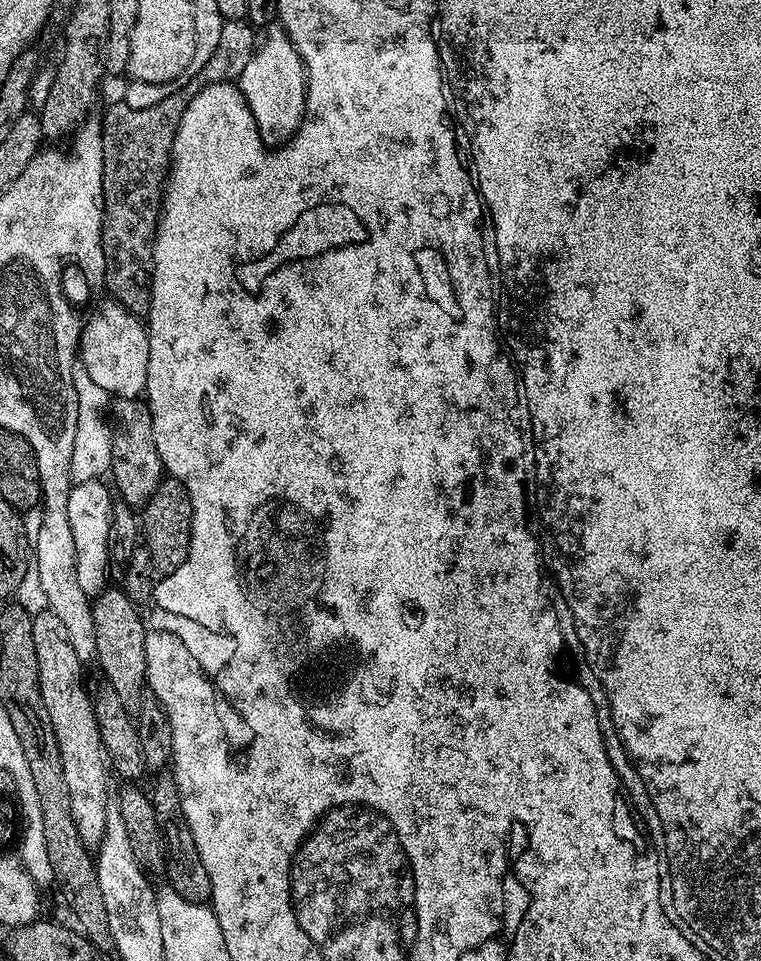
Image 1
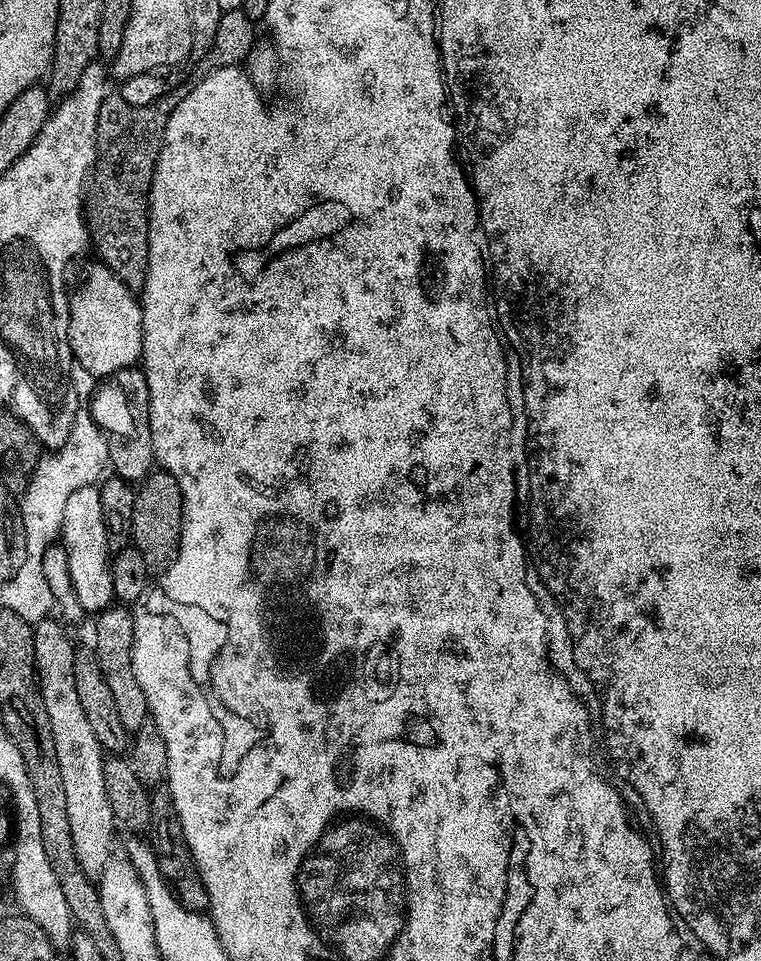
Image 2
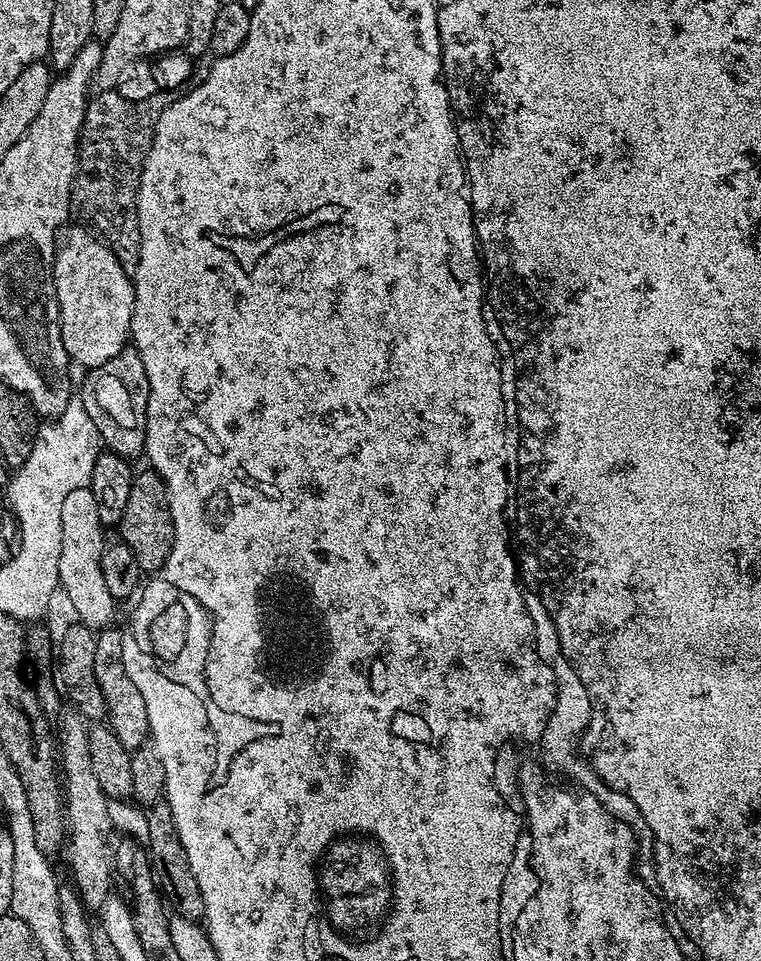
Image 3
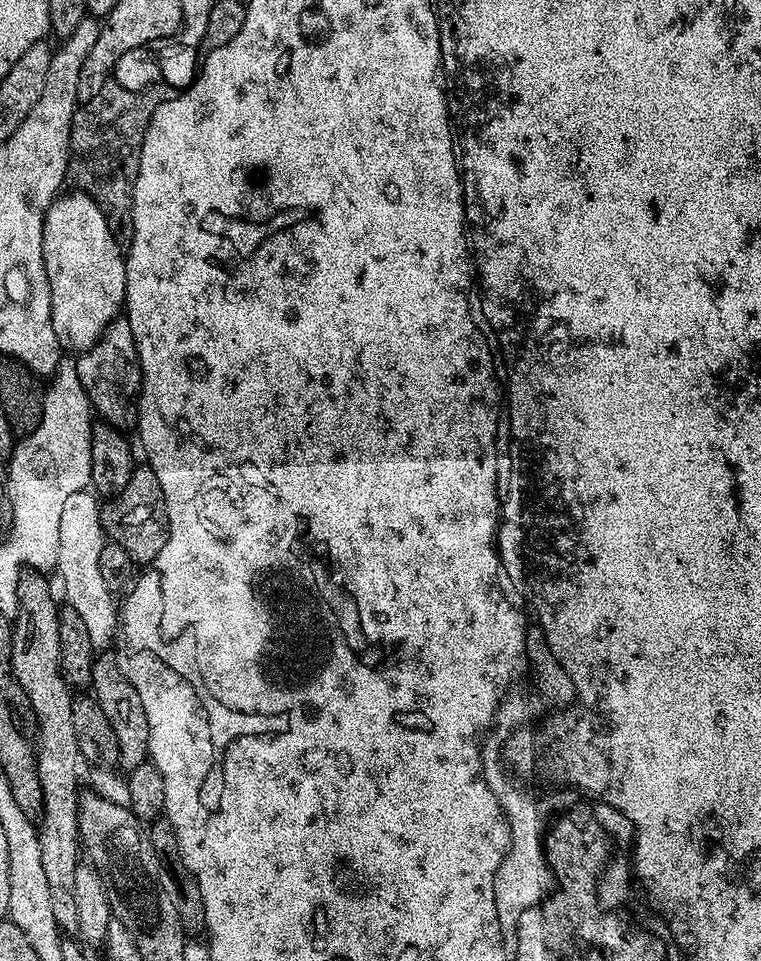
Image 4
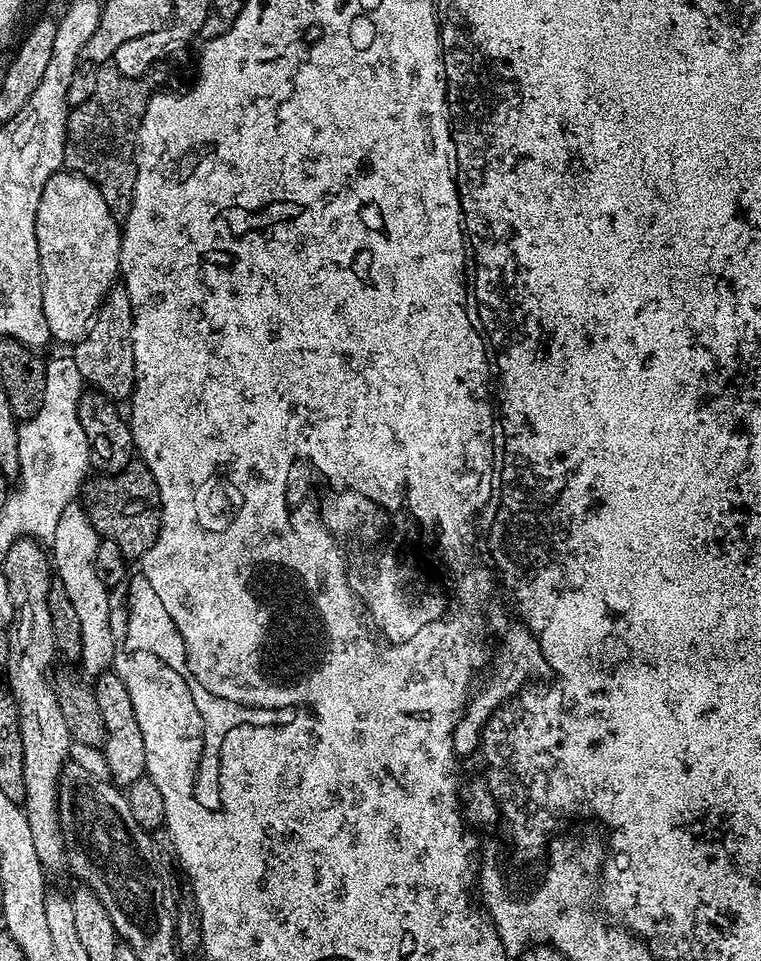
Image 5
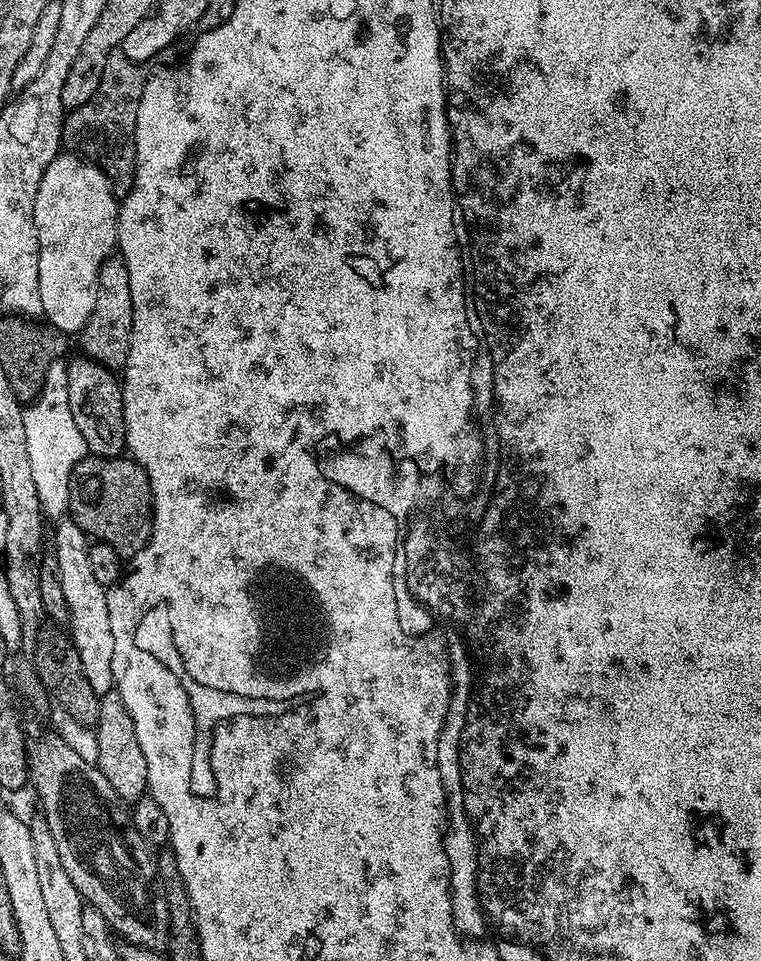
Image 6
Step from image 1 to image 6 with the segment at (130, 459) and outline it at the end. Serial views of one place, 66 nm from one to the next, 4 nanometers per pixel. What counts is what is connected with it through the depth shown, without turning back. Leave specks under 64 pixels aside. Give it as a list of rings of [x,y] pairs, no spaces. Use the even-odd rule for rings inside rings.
[[[113,254],[105,260],[98,270],[94,310],[90,310],[90,318],[84,331],[79,333],[78,340],[83,355],[96,363],[113,370],[123,369],[128,363],[130,354],[130,338],[132,337],[132,299],[130,298],[130,270],[126,270],[124,257]]]

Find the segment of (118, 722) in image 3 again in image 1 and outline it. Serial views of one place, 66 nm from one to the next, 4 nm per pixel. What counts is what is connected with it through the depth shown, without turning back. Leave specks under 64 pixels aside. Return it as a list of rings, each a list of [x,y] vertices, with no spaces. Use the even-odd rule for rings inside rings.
[[[120,586],[105,588],[92,600],[96,639],[95,663],[100,663],[100,668],[104,671],[103,679],[112,683],[114,690],[118,690],[118,698],[122,698],[122,702],[132,710],[139,709],[142,693],[146,688],[146,620],[145,617],[140,617],[139,610],[141,609],[138,604]]]

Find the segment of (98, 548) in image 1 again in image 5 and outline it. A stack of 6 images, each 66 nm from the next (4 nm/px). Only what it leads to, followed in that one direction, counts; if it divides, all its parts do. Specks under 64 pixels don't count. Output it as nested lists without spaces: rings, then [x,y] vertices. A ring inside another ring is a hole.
[[[73,502],[59,516],[54,538],[50,541],[50,560],[54,565],[55,579],[59,587],[66,590],[78,614],[78,626],[82,626],[82,650],[78,664],[88,678],[98,677],[115,665],[118,643],[117,633],[112,626],[113,601],[108,600],[110,589],[99,580],[98,570],[94,570],[94,558],[98,554],[101,539],[90,520],[88,509],[83,503]]]

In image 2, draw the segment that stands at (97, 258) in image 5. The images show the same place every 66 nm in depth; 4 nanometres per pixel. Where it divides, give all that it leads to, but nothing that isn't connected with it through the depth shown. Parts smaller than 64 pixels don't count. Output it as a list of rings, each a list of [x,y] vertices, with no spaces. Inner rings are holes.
[[[96,262],[96,265],[84,276],[84,281],[76,288],[76,293],[71,293],[68,301],[68,317],[70,326],[68,327],[68,341],[72,351],[72,359],[77,365],[80,364],[92,376],[107,378],[116,372],[122,372],[133,367],[132,364],[141,359],[144,355],[142,338],[142,310],[137,293],[128,288],[120,281],[118,274],[114,270],[107,268],[103,262]]]

